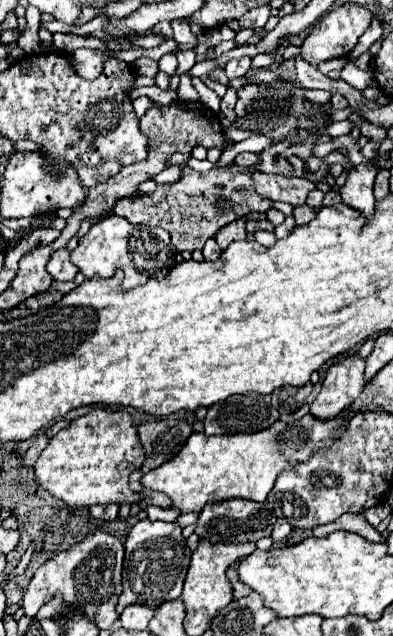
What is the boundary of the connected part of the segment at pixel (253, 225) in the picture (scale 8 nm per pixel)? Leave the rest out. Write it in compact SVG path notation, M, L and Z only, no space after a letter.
M248 220L248 222L246 222L246 230L248 230L250 234L254 234L254 232L258 232L258 230L268 230L268 232L272 232L272 230L274 230L274 224L272 224L270 220Z

